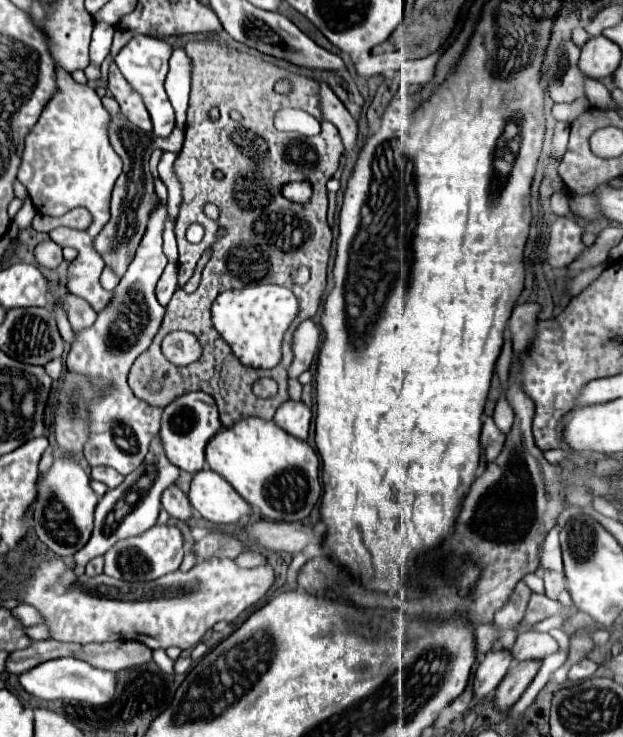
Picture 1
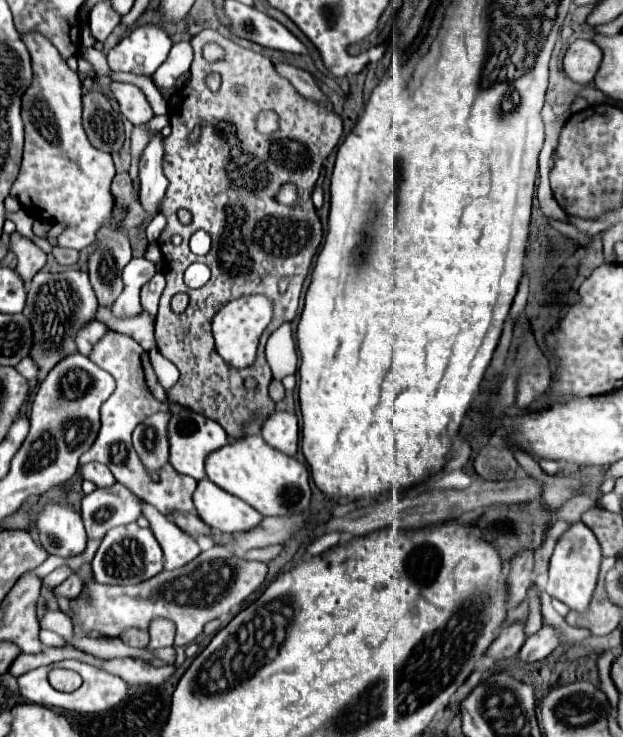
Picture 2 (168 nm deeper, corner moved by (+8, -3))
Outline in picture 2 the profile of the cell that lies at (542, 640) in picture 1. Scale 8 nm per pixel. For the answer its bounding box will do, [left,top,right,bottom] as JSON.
[526,589,542,637]

